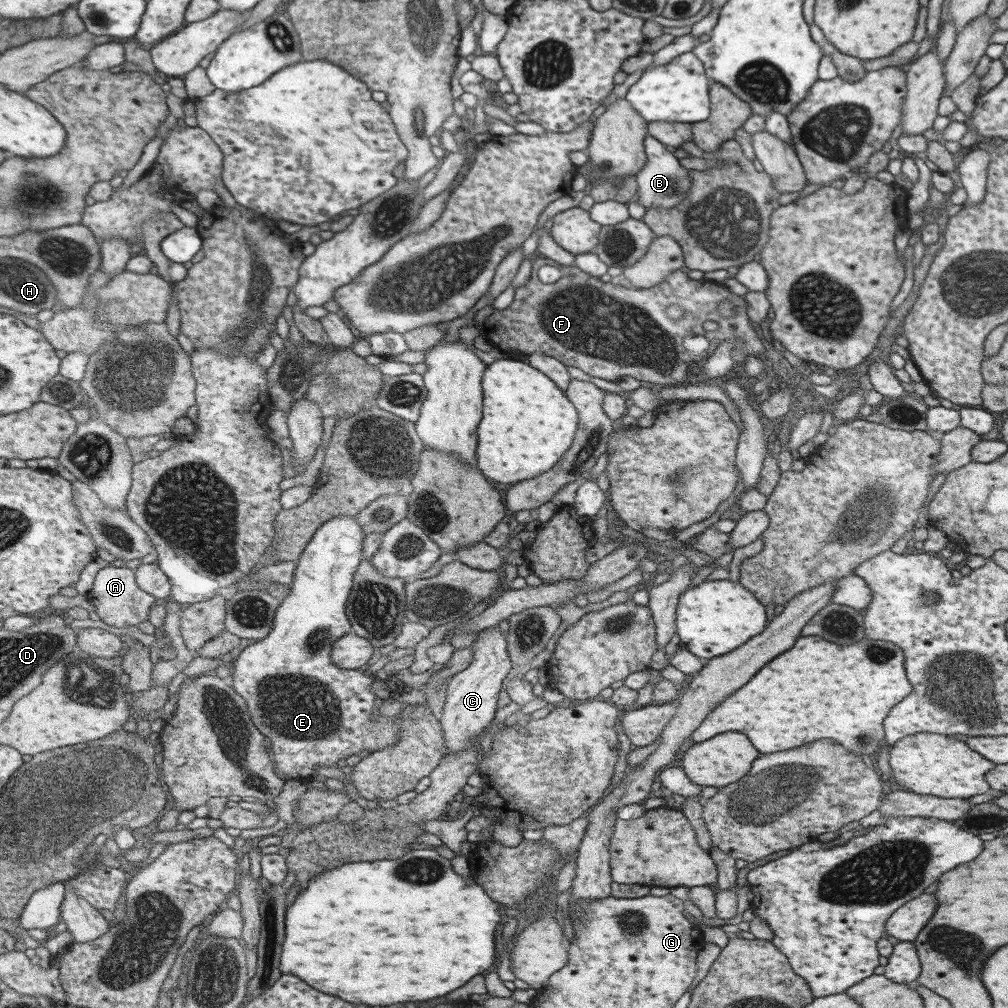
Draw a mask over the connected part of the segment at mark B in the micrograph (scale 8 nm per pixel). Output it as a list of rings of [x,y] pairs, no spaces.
[[[647,134],[645,138],[646,162],[636,175],[637,202],[647,209],[668,209],[681,202],[690,188],[689,172],[677,166],[677,160],[665,150],[665,145]]]

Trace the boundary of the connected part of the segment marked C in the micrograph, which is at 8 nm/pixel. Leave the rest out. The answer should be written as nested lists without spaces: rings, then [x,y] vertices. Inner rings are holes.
[[[499,627],[478,631],[477,638],[470,649],[473,651],[471,664],[463,672],[457,673],[449,682],[443,705],[441,724],[445,730],[448,755],[465,752],[477,746],[475,738],[491,722],[497,706],[497,696],[500,696],[501,680],[511,670],[511,664],[507,658],[509,650],[505,650],[505,636],[501,634]]]

